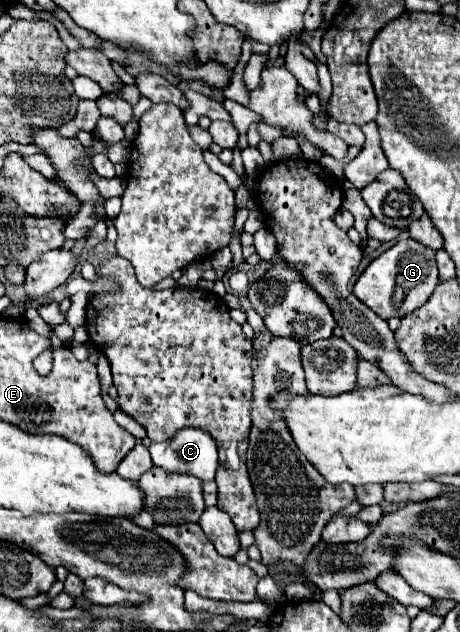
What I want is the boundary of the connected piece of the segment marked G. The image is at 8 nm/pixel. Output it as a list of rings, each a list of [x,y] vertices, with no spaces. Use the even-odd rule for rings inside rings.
[[[407,238],[407,240],[399,240],[391,250],[383,252],[365,268],[365,272],[355,282],[353,294],[365,306],[369,306],[377,316],[389,320],[393,316],[403,318],[415,308],[423,306],[427,298],[433,294],[437,284],[439,284],[439,276],[437,276],[435,252],[419,244],[417,240]],[[393,288],[395,288],[395,308],[393,308]]]

